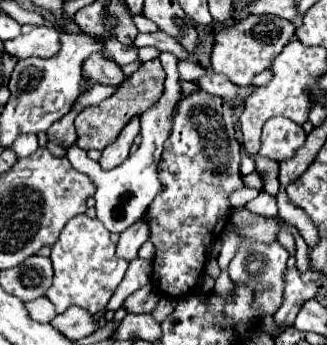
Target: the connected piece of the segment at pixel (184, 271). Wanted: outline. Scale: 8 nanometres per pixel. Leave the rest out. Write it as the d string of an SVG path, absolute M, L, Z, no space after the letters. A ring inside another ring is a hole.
M202 89L184 97L174 111L172 131L164 143L164 151L158 167L158 177L164 189L162 193L156 195L156 199L148 205L146 211L146 223L150 227L148 239L156 247L156 255L152 261L154 265L152 281L160 293L177 298L196 287L196 279L202 277L208 259L206 249L214 241L216 233L222 233L224 225L230 219L232 207L228 197L232 191L244 187L240 175L240 141L236 139L232 113L234 109L222 97L212 97Z

